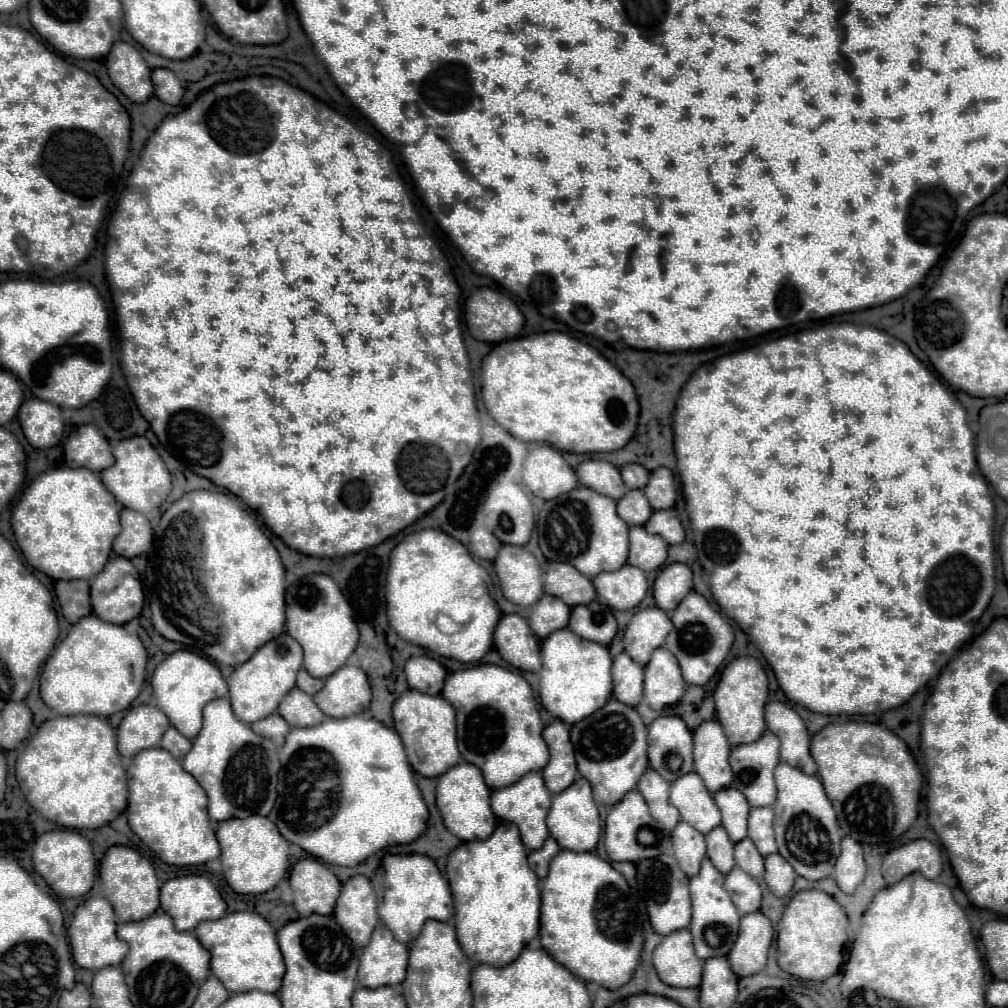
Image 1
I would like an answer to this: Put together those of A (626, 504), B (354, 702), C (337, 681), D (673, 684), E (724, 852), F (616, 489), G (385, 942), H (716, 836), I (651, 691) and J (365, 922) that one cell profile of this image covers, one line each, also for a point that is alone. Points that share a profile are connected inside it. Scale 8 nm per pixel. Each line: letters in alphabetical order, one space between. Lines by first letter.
A
B C
D I
E H
F
G
J

